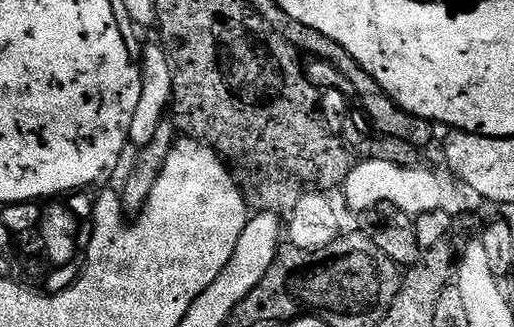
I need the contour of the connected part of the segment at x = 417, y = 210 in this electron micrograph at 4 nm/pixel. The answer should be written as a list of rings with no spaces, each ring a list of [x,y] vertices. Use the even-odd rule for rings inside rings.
[[[364,158],[356,162],[347,174],[346,183],[341,191],[347,194],[347,203],[356,213],[362,213],[376,207],[378,203],[392,203],[397,205],[405,214],[417,216],[421,213],[438,211],[444,206],[443,183],[431,171],[419,171],[418,166],[400,167],[397,163],[377,161]],[[363,162],[363,163],[359,163]]]

